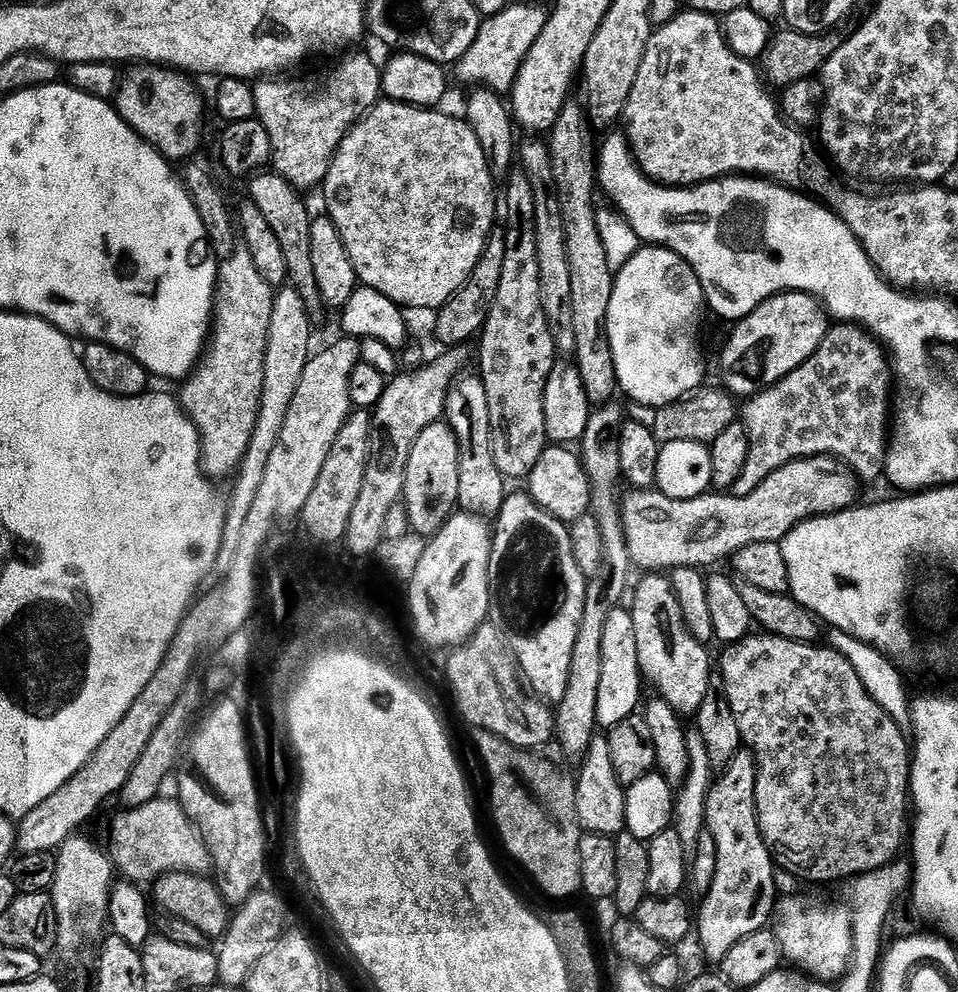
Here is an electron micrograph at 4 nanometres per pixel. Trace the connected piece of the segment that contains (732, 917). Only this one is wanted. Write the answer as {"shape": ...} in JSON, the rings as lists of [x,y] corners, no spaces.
{"shape":[[[739,751],[708,789],[704,819],[717,842],[717,870],[700,912],[698,908],[698,935],[709,961],[723,962],[742,938],[761,931],[773,919],[778,904],[774,857],[764,844],[756,817],[756,757],[747,751]]]}

